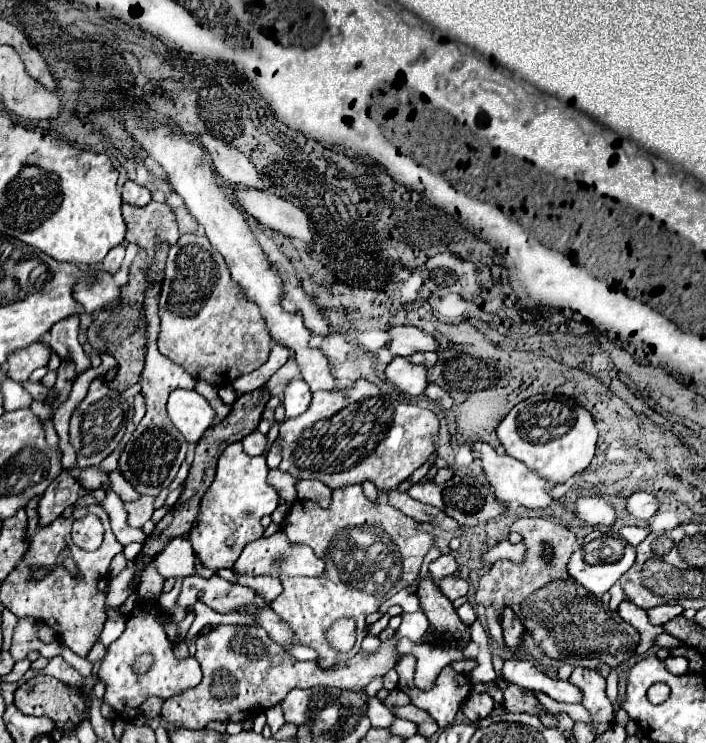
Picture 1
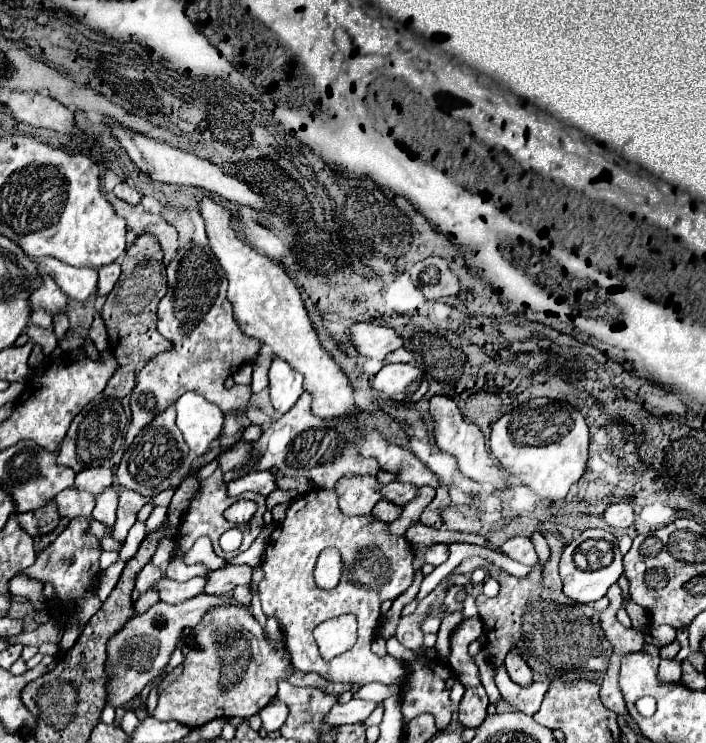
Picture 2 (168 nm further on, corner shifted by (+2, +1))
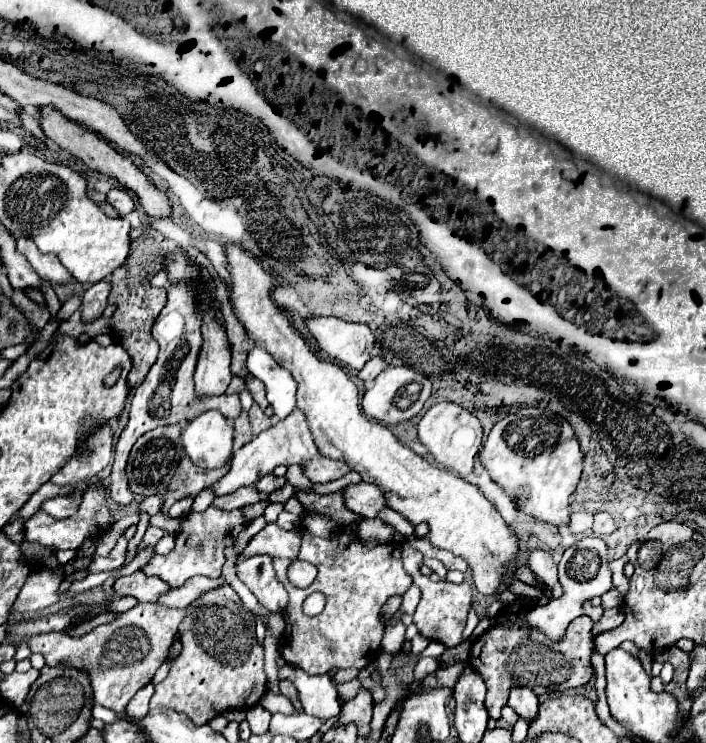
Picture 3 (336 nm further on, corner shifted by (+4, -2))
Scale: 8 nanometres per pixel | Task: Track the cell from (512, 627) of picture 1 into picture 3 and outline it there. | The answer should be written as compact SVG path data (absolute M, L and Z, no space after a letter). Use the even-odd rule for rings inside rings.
M514 687L510 691L508 705L518 713L518 717L522 717L530 723L532 719L536 719L536 711L538 711L540 701L528 687Z

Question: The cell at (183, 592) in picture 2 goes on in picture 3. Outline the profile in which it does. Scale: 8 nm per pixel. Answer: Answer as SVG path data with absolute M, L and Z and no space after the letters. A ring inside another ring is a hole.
M136 571L132 575L124 575L120 579L116 579L114 583L114 593L118 597L126 597L132 595L136 597L140 603L148 603L148 601L156 601L162 593L166 593L170 587L158 579L158 577L146 577L142 571Z

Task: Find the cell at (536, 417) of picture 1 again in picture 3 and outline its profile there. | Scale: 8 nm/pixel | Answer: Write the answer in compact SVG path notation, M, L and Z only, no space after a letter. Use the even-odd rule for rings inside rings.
M522 407L492 427L478 459L524 513L554 527L568 525L568 497L580 481L584 455L566 419L548 409Z

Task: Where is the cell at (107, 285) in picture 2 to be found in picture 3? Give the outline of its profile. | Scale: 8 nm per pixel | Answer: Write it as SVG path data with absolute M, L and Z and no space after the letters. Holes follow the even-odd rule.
M100 281L94 283L82 297L82 321L84 323L92 323L94 319L102 317L104 309L106 309L106 297L110 293L110 283Z

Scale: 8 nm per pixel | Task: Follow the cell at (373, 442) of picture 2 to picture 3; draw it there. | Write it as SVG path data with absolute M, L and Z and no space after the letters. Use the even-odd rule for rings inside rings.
M230 245L226 253L232 277L230 301L234 313L246 327L248 335L254 341L260 341L276 363L292 373L294 381L298 383L298 409L306 415L320 453L330 459L344 461L352 471L360 473L362 481L378 485L384 491L386 505L406 517L414 527L428 523L428 541L438 549L448 549L462 557L472 569L472 579L478 593L484 597L494 595L504 577L516 569L516 559L520 553L516 533L504 523L496 507L476 485L416 455L408 447L400 445L386 425L368 419L360 407L358 387L346 375L346 371L334 363L320 361L310 351L304 337L292 327L290 315L286 315L270 299L276 279L268 275L262 265L242 247Z

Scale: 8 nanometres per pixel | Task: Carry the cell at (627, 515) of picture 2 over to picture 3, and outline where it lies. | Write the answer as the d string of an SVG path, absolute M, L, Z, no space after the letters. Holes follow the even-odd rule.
M596 513L592 531L598 535L610 535L616 531L616 521L608 513Z

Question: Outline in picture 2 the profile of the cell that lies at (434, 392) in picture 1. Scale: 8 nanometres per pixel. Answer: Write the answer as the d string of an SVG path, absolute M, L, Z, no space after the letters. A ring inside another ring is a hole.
M442 394L432 396L432 398L430 398L430 414L432 414L432 418L436 420L436 430L434 430L434 432L436 432L436 442L438 442L438 446L440 446L444 452L448 452L448 454L452 454L452 456L458 458L458 466L460 466L460 470L462 470L468 478L472 478L472 480L476 480L476 482L488 482L488 484L492 484L496 490L506 490L506 488L508 488L508 484L510 484L510 480L512 480L512 474L510 474L508 470L504 470L502 466L496 466L494 460L488 458L490 454L488 454L488 450L486 450L486 442L484 442L482 430L480 430L476 424L464 422L462 412L458 410L458 406L456 406L456 402L454 402L452 398L442 396Z

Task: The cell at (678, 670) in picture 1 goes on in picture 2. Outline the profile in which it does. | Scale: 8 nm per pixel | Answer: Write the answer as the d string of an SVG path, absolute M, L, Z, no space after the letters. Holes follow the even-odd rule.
M660 660L660 668L658 668L658 680L666 682L666 684L676 684L680 682L682 676L682 662L678 660Z

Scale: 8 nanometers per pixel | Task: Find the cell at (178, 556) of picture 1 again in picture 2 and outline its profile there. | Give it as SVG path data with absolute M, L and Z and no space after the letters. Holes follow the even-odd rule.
M198 538L196 544L194 544L186 554L182 554L180 558L182 558L188 566L190 566L190 564L204 564L210 572L216 570L216 568L222 568L222 566L226 564L220 556L214 554L212 544L210 544L208 538Z

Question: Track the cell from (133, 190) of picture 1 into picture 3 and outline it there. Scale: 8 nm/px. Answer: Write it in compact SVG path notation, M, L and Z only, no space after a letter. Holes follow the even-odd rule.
M112 189L112 191L108 191L106 199L118 211L120 217L126 217L134 209L134 201L126 189Z

